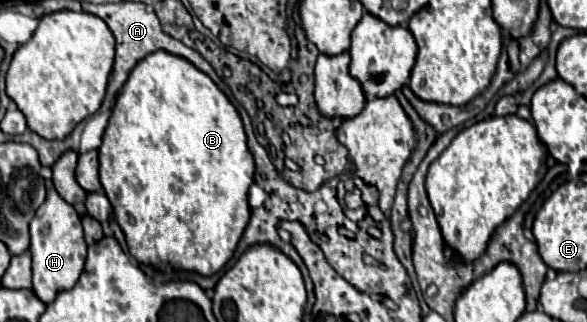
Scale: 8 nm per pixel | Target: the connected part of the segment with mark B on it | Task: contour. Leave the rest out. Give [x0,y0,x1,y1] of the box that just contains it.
[99,51,255,277]

